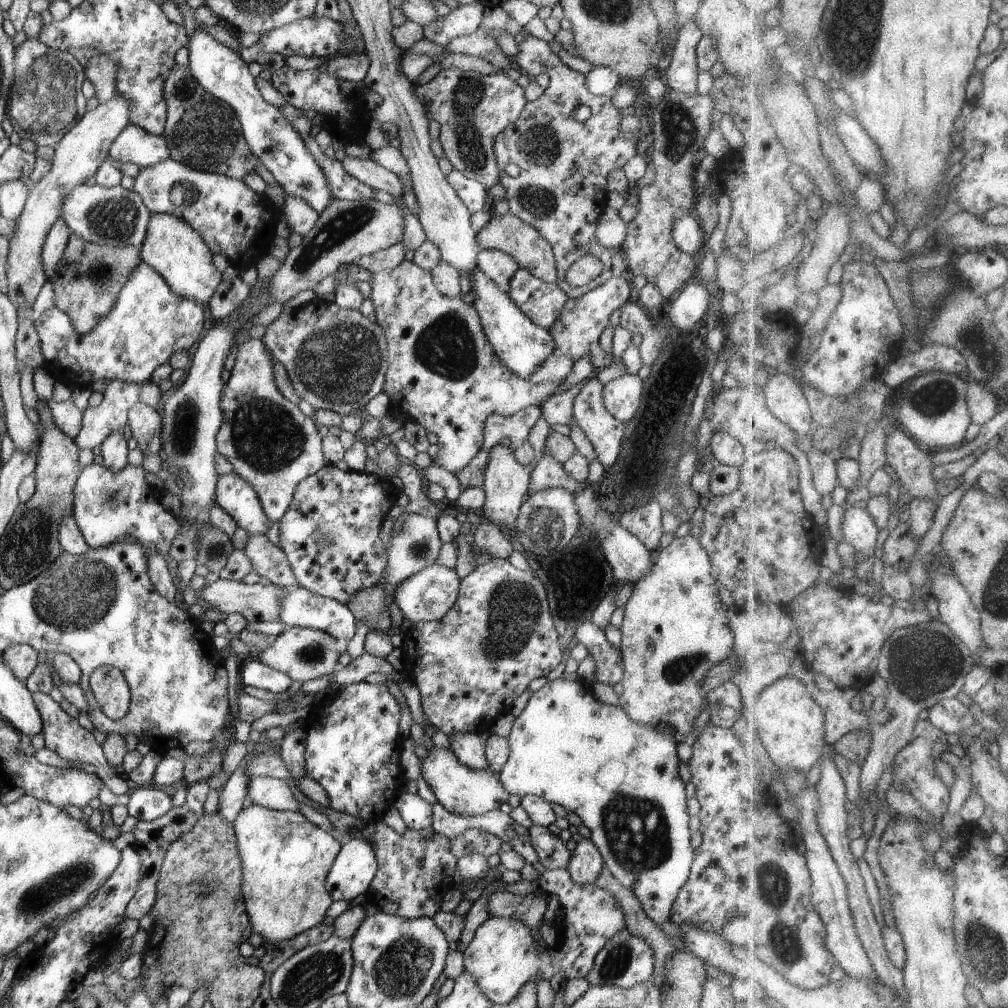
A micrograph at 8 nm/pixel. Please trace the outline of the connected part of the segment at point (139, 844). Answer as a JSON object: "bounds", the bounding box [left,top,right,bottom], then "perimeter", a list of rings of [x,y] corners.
{"bounds":[125,780,210,921],"perimeter":[[[205,780],[187,786],[186,801],[182,806],[172,807],[164,816],[152,821],[139,821],[134,826],[133,831],[136,840],[131,846],[136,849],[138,856],[142,858],[142,878],[140,879],[138,892],[134,894],[126,907],[125,918],[139,921],[152,910],[152,906],[156,902],[157,880],[163,865],[163,858],[172,842],[176,842],[182,834],[190,832],[198,824],[198,821],[202,818],[204,802],[209,792],[210,786]]]}

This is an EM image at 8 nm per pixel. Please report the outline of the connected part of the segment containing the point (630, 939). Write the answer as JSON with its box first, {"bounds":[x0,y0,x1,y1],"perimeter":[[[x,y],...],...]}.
{"bounds":[586,930,654,988],"perimeter":[[[620,930],[608,939],[602,946],[602,950],[596,954],[594,966],[590,974],[586,976],[590,985],[620,986],[620,988],[632,988],[632,986],[646,982],[654,972],[654,952],[652,946],[642,938],[628,930]]]}

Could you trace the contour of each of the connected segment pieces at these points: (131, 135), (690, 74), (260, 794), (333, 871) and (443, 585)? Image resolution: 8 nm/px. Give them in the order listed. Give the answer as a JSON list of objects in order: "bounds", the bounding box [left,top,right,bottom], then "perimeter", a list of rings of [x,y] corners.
[{"bounds":[109,123,170,169],"perimeter":[[[128,123],[110,145],[109,156],[122,163],[132,163],[146,169],[170,159],[170,150],[163,134],[154,136]]]},{"bounds":[662,18,702,94],"perimeter":[[[695,18],[680,28],[674,44],[670,66],[666,66],[662,77],[666,86],[678,92],[694,94],[699,68],[695,55],[696,44],[702,38],[702,31],[696,26]]]},{"bounds":[248,777,300,811],"perimeter":[[[252,777],[248,782],[252,804],[275,811],[298,811],[300,802],[288,782],[270,777]]]},{"bounds":[325,838,378,902],"perimeter":[[[351,838],[341,846],[326,875],[325,886],[333,900],[351,902],[359,894],[368,894],[378,870],[372,846],[361,838]]]},{"bounds":[393,563,461,625],"perimeter":[[[434,563],[422,568],[420,572],[410,576],[402,584],[398,584],[393,600],[398,608],[402,610],[403,618],[408,619],[414,625],[428,621],[438,622],[456,602],[460,582],[461,580],[456,575],[455,570]]]}]

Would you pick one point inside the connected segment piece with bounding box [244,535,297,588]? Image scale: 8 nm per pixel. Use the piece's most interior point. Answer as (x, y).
(269, 562)

